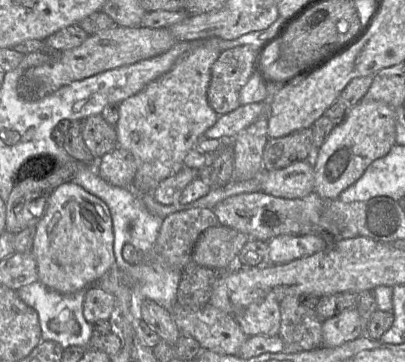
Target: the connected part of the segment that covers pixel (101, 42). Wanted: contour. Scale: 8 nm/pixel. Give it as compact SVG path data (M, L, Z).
M117 25L110 29L102 30L93 35L89 35L89 37L77 47L62 52L55 52L59 55L55 56L55 59L49 63L27 68L17 82L17 94L22 100L35 102L74 81L79 81L106 70L131 65L138 61L149 59L165 53L177 42L177 39L168 28L155 29L142 26L123 27Z

